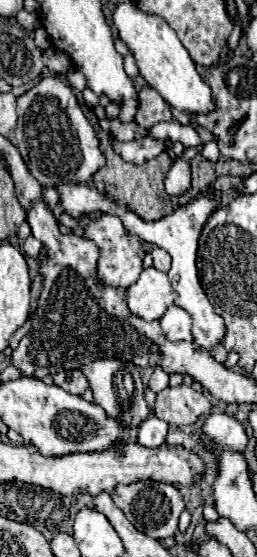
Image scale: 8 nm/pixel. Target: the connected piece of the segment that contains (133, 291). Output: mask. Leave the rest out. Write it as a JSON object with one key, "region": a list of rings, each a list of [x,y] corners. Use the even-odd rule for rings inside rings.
{"region":[[[148,267],[128,289],[126,301],[132,315],[144,321],[160,321],[166,309],[176,301],[176,291],[172,289],[166,273]]]}

